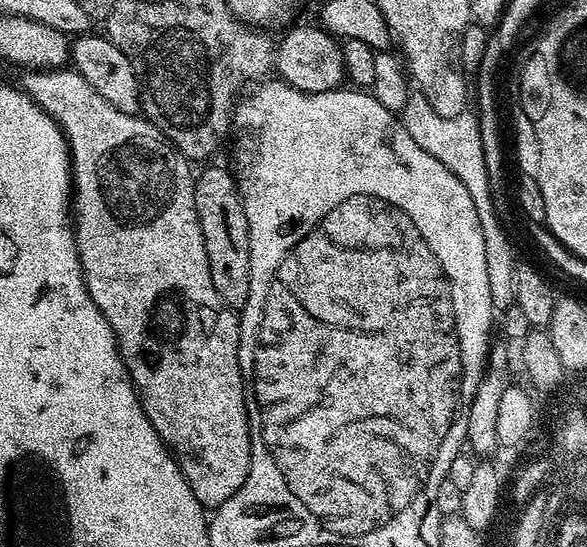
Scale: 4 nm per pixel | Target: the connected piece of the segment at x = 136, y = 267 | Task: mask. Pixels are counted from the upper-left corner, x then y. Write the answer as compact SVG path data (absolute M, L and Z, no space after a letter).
M74 68L61 70L32 70L22 75L21 89L30 96L42 110L55 121L67 138L67 147L71 149L71 173L73 175L73 225L75 243L79 246L79 259L83 269L83 279L87 285L89 296L93 300L113 328L115 339L119 345L119 355L123 358L125 368L129 372L135 391L139 394L139 403L143 406L145 416L149 416L149 424L161 436L167 449L181 468L189 488L193 488L193 496L204 508L217 508L245 484L245 476L249 476L251 467L251 435L253 423L247 414L247 396L243 389L243 374L239 371L239 319L240 315L232 307L225 305L221 296L217 296L217 288L213 288L213 276L209 272L209 256L205 252L205 236L201 232L201 224L197 216L195 203L196 175L191 174L192 163L180 150L168 140L156 126L139 114L117 112L109 100L101 100L101 96Z

